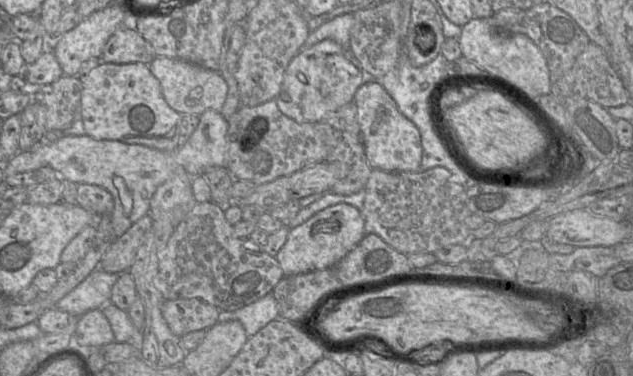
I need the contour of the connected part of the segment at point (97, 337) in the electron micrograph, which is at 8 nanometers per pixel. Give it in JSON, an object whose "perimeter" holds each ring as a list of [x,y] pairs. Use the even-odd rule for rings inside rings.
{"perimeter":[[[98,308],[80,316],[69,346],[99,348],[114,341],[115,336],[111,325],[102,310]]]}

